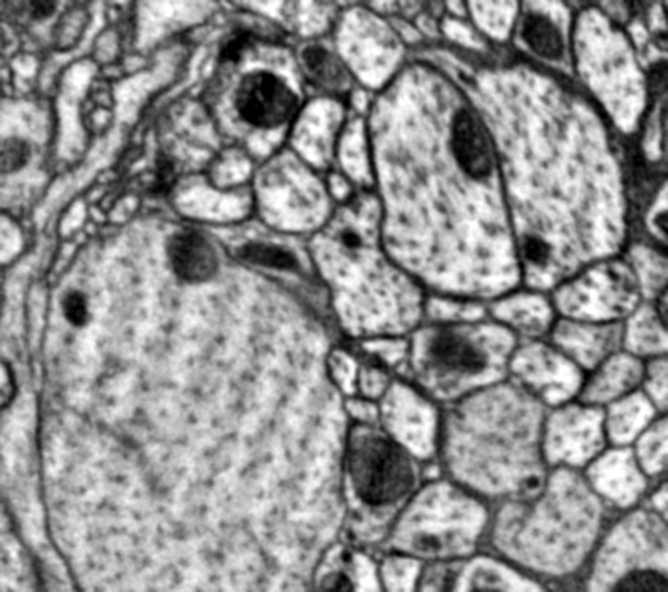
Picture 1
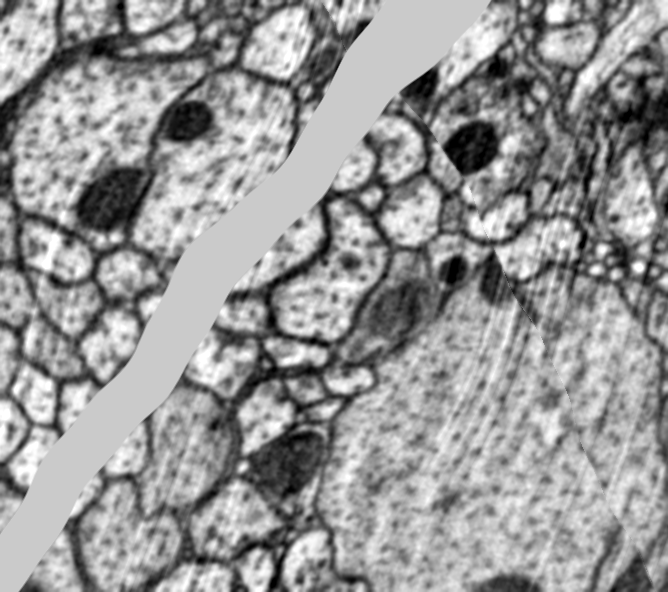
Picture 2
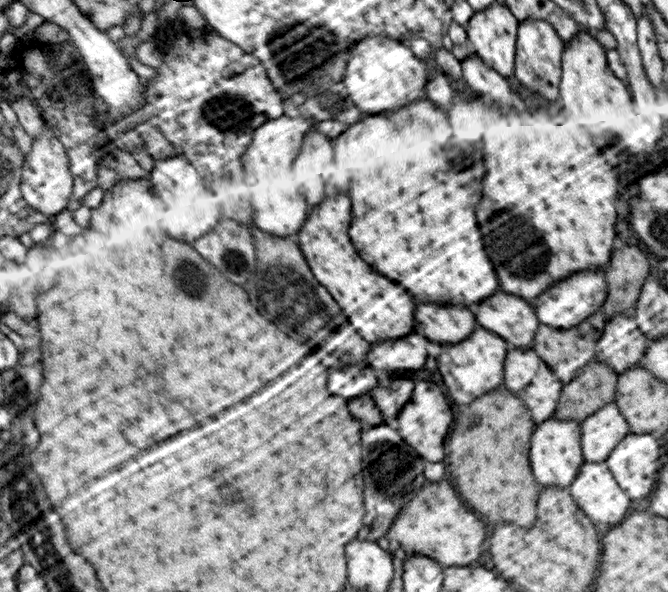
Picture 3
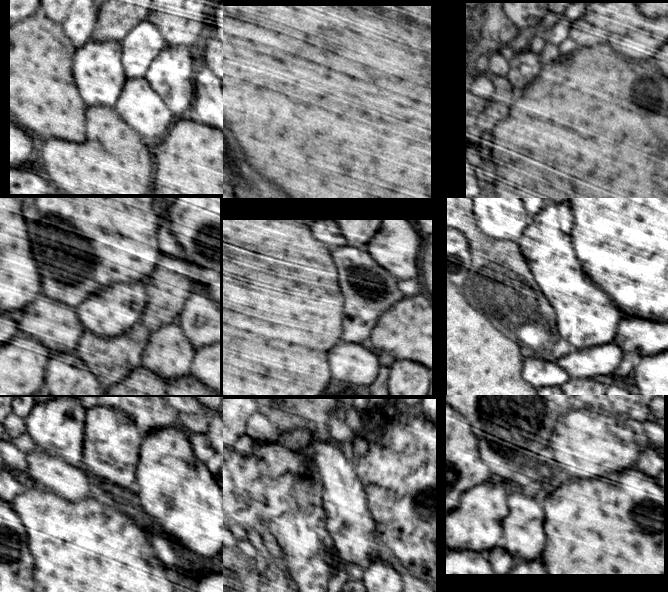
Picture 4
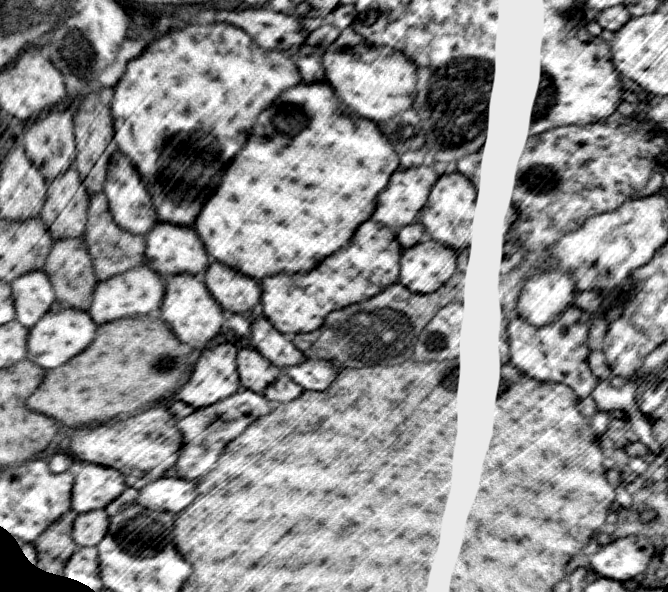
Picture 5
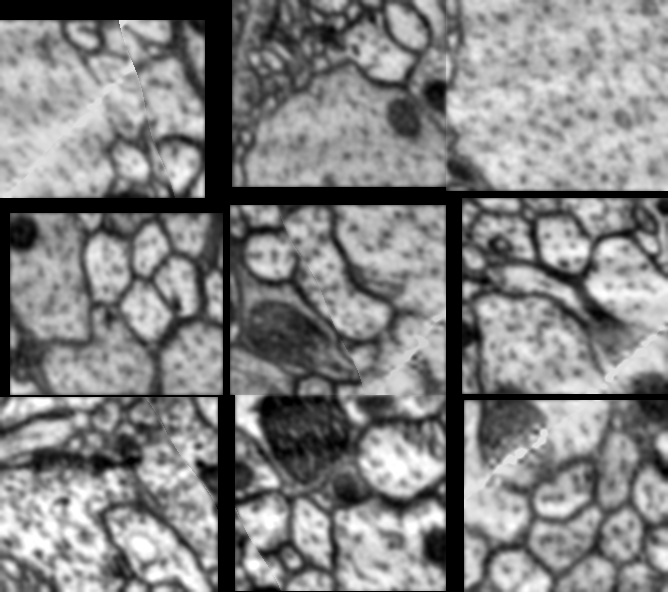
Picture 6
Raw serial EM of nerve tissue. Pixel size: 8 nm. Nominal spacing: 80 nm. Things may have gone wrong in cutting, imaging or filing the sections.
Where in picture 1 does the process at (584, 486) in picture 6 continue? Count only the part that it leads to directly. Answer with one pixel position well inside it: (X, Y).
(606, 293)

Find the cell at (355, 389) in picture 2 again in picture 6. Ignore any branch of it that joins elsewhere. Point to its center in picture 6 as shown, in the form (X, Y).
(316, 394)

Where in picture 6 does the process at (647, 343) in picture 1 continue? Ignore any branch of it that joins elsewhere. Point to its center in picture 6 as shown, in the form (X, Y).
(621, 537)

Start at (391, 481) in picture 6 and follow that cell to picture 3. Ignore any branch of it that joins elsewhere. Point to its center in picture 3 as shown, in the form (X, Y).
(384, 76)

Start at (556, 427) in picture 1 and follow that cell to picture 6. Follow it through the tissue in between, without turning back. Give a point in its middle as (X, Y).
(108, 260)

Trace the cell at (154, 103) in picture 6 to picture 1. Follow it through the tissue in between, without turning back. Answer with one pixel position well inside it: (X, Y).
(440, 524)

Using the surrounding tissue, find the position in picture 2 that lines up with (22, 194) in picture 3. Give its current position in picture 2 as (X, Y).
(658, 226)

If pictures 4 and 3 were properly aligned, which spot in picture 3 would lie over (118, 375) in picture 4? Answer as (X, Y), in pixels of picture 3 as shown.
(568, 375)

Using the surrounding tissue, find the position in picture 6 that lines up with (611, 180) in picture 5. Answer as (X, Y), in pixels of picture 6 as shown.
(174, 493)

